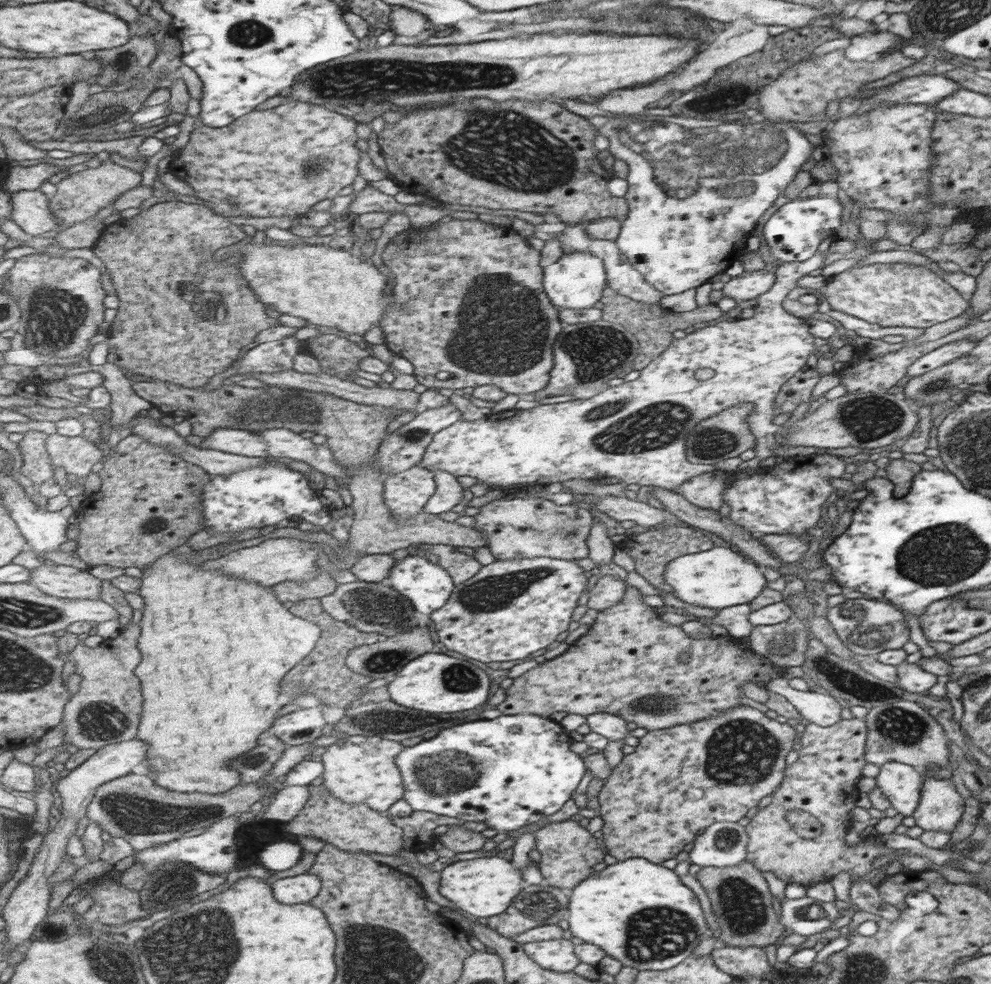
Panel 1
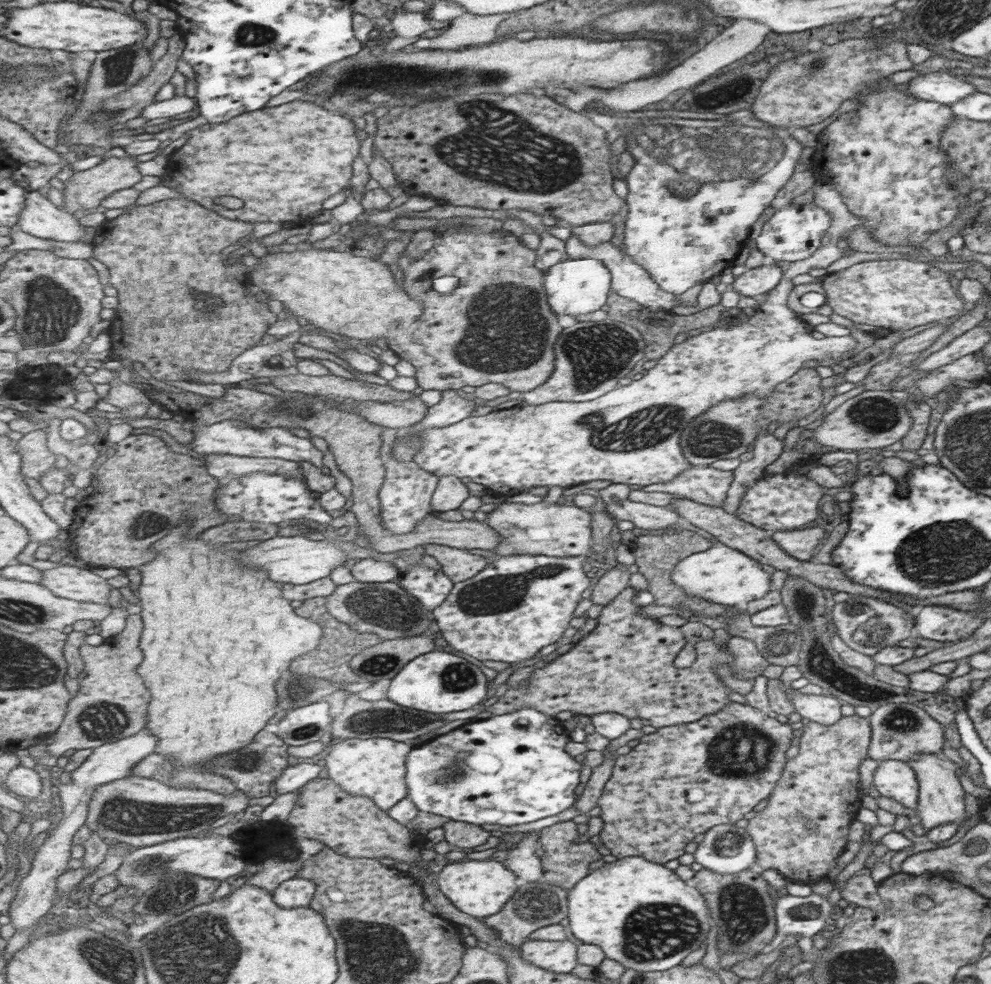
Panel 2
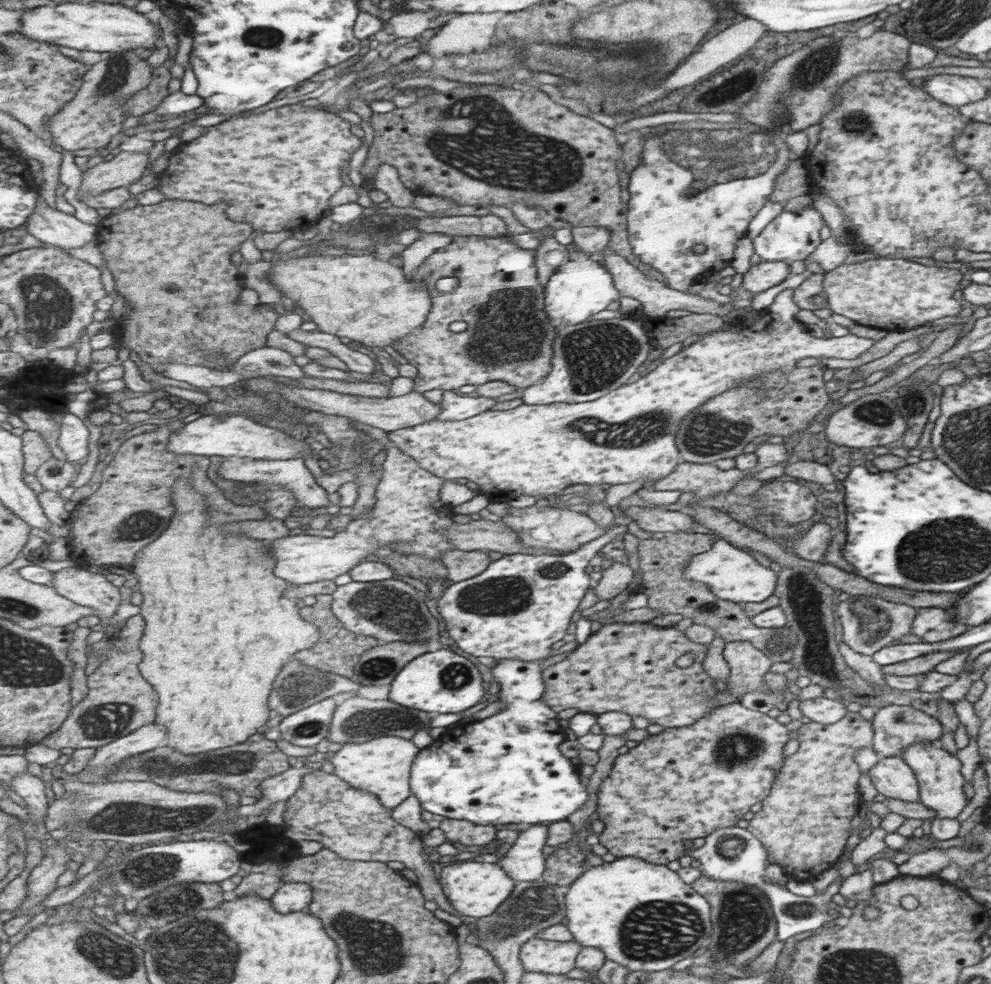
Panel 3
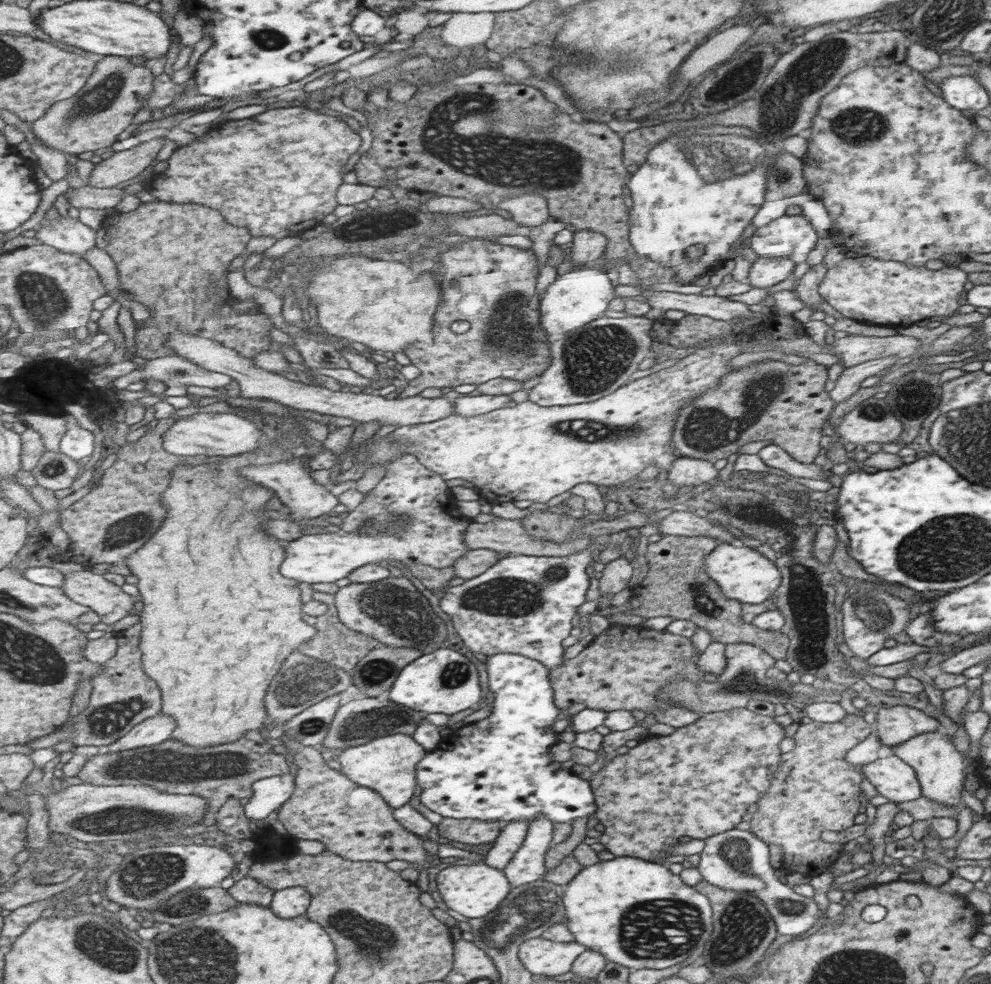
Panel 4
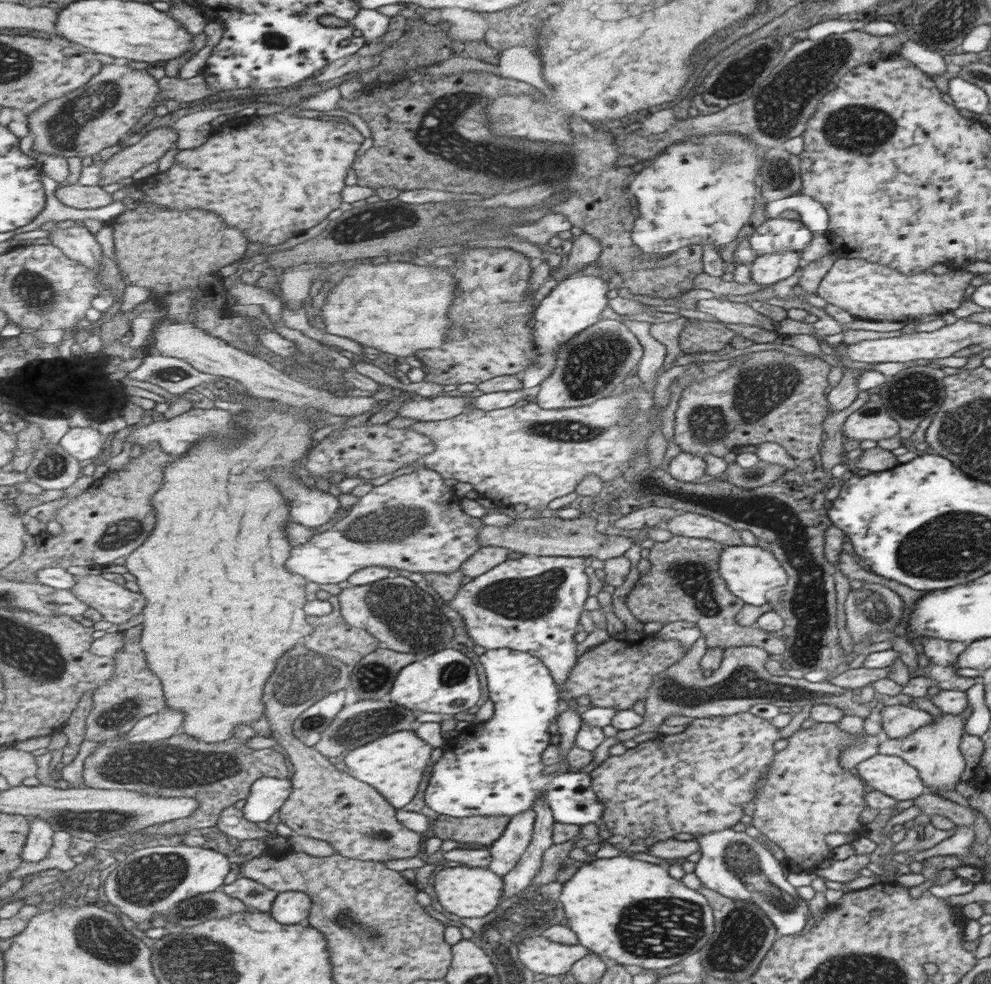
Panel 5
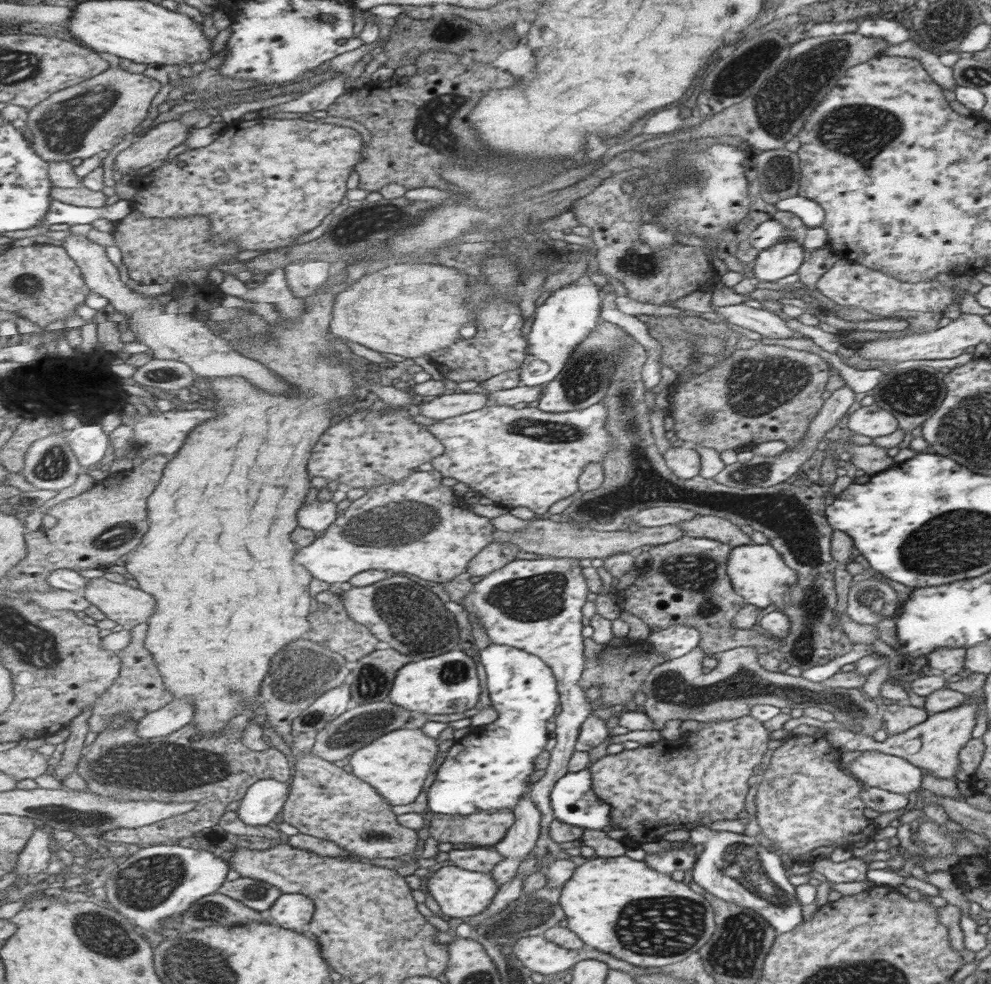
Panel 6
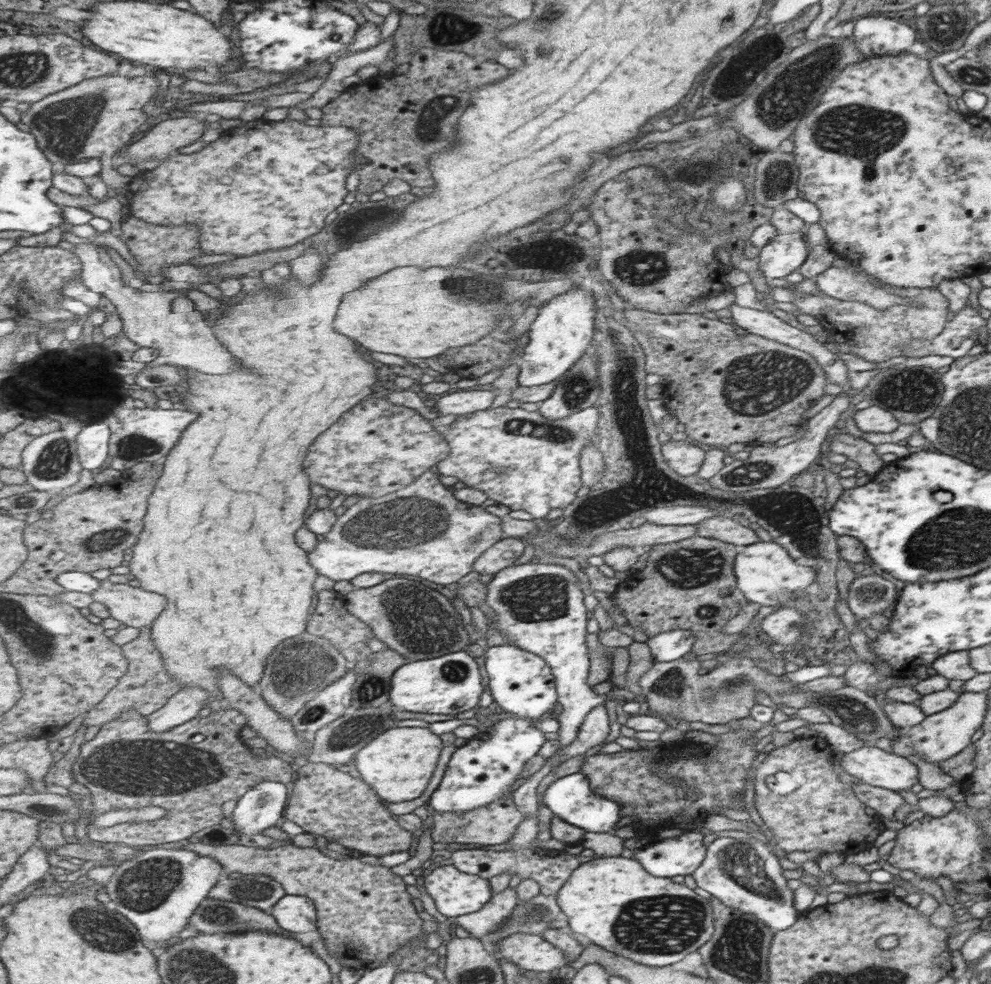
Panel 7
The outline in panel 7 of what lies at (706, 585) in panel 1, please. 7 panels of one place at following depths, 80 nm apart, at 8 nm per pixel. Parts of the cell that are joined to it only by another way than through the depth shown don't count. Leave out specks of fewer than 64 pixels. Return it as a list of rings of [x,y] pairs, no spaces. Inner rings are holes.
[[[758,541],[741,549],[741,553],[736,554],[733,572],[738,588],[750,603],[772,607],[777,605],[777,594],[789,592],[795,595],[804,592],[816,578],[816,570],[813,567],[797,564],[781,545],[773,544],[771,541]]]

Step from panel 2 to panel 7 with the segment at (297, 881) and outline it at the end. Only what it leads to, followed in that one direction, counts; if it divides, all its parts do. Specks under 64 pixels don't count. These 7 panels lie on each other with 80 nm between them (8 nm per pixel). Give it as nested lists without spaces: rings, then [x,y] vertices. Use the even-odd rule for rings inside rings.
[[[288,894],[269,913],[286,931],[313,932],[319,928],[316,905],[307,896]]]

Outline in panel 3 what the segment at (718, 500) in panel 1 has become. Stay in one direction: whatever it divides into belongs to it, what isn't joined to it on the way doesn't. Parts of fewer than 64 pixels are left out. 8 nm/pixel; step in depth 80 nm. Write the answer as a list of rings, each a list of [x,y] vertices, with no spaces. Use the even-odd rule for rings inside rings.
[[[682,462],[671,475],[656,482],[653,490],[680,490],[692,492],[694,499],[715,496],[718,492],[725,492],[743,477],[743,473],[736,468],[718,470],[713,463],[689,464]]]

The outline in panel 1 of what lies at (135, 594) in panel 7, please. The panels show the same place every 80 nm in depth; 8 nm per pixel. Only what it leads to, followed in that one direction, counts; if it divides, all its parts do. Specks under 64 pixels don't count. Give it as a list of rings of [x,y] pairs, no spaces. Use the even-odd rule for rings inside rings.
[[[44,563],[32,571],[35,586],[43,592],[65,599],[99,599],[103,590],[101,579],[75,566]]]

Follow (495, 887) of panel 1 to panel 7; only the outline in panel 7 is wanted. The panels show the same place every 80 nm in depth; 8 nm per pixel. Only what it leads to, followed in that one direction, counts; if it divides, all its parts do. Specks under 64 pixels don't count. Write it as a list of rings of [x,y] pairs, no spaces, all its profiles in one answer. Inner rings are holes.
[[[453,864],[433,869],[424,887],[438,912],[449,918],[480,911],[493,894],[487,880],[461,872]]]

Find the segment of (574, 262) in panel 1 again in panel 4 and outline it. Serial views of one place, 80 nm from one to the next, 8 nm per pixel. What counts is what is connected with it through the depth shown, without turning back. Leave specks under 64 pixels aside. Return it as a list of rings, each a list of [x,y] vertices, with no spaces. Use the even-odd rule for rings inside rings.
[[[593,263],[577,264],[571,271],[556,275],[553,283],[549,284],[542,295],[544,298],[540,302],[540,323],[544,332],[547,332],[549,343],[559,340],[566,332],[601,317],[601,312],[605,312],[609,300],[617,298],[613,296],[613,286],[609,278],[603,274],[603,270],[593,270]]]

